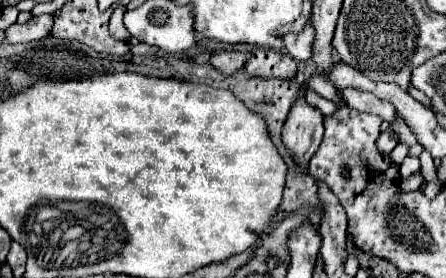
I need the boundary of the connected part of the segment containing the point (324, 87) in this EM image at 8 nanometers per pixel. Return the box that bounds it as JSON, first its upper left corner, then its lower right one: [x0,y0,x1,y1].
[309,74,343,108]

